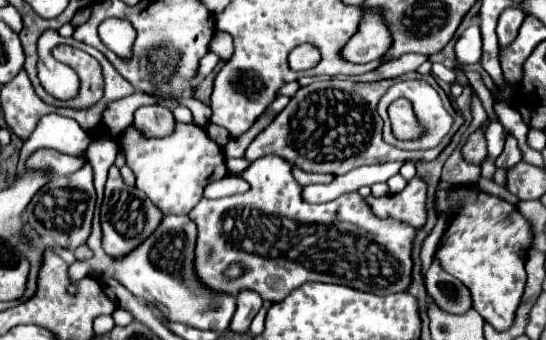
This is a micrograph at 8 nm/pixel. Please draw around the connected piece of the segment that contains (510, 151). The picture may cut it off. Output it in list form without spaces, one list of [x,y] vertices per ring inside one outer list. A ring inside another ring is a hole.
[[[512,134],[506,136],[506,146],[504,146],[504,152],[496,158],[496,166],[502,168],[502,170],[508,170],[508,168],[514,168],[518,162],[522,162],[522,152],[518,148],[518,142]]]

